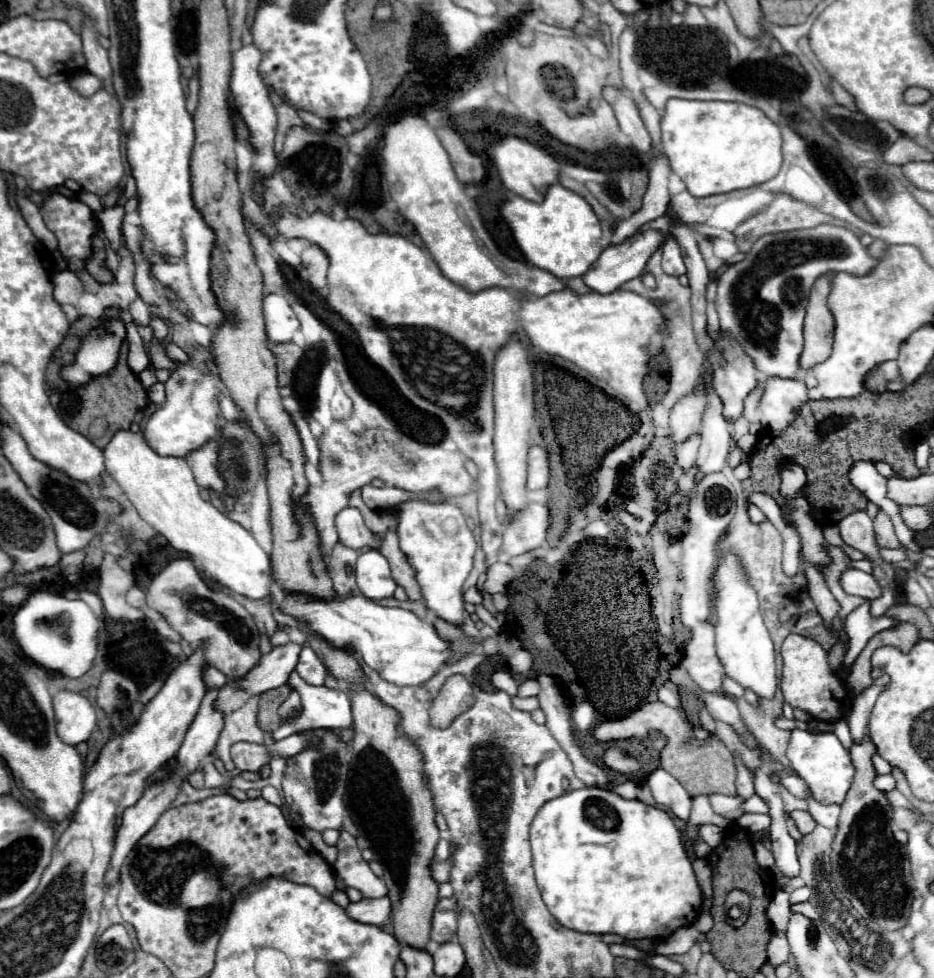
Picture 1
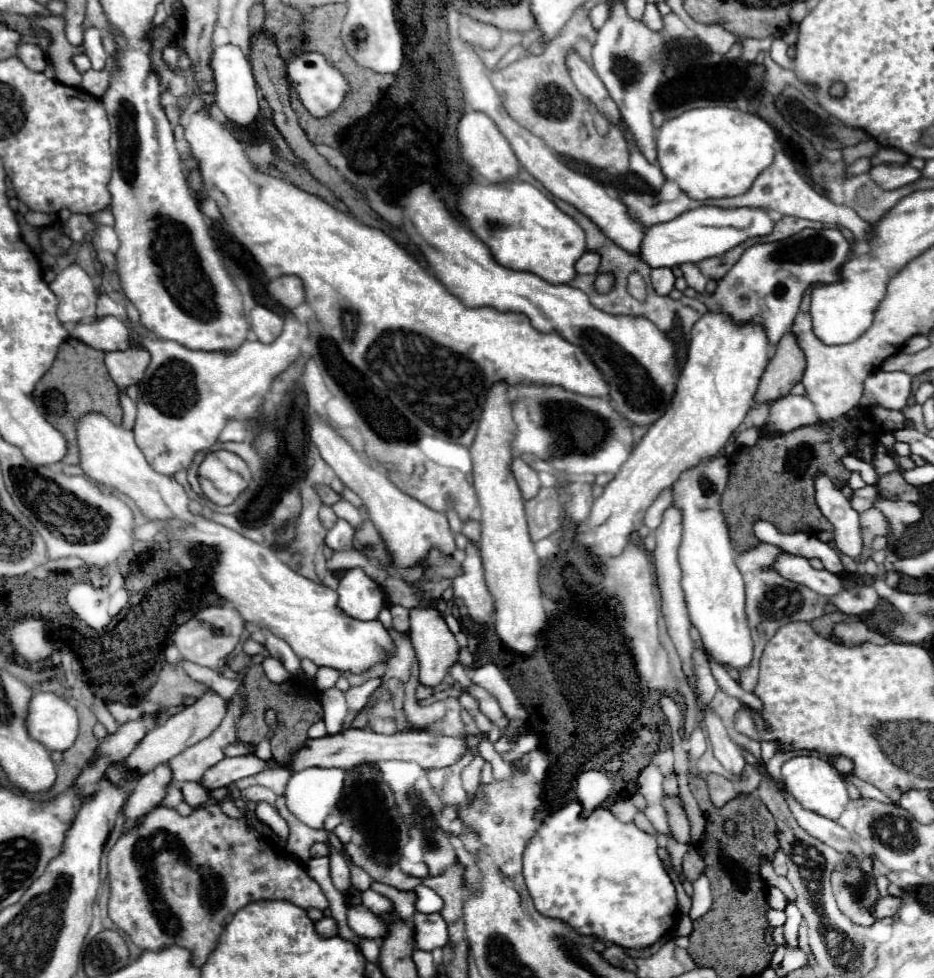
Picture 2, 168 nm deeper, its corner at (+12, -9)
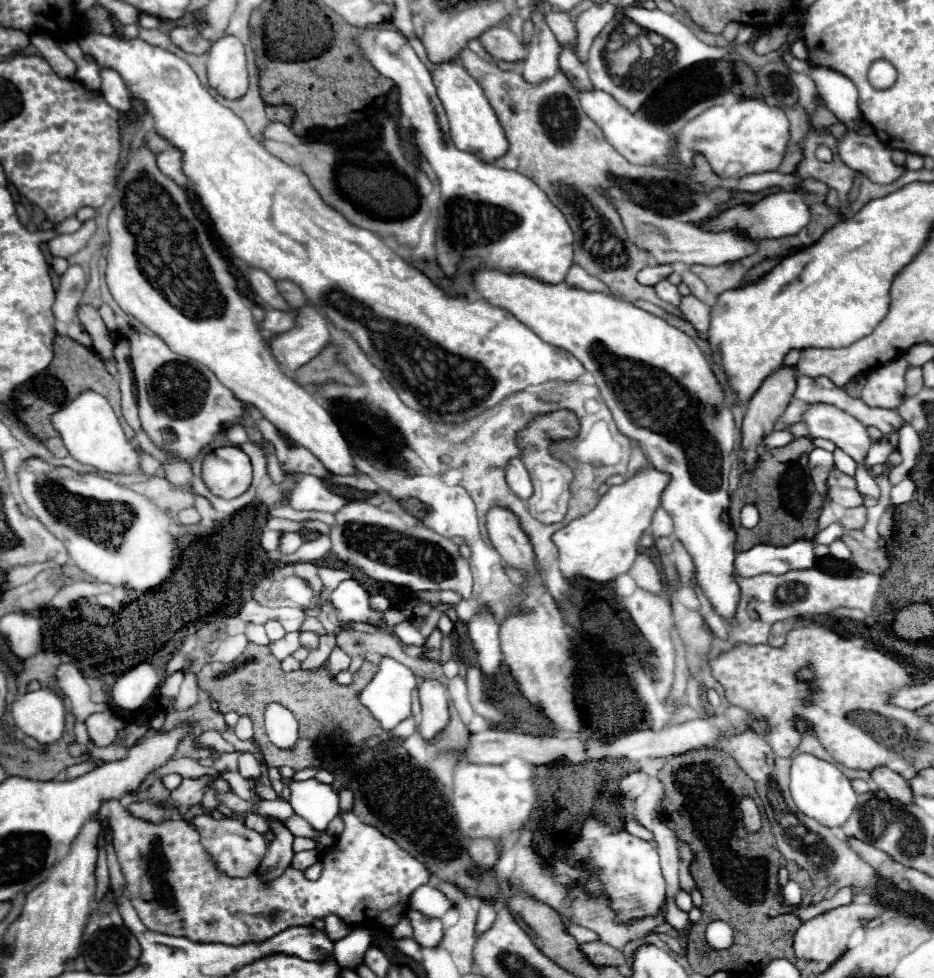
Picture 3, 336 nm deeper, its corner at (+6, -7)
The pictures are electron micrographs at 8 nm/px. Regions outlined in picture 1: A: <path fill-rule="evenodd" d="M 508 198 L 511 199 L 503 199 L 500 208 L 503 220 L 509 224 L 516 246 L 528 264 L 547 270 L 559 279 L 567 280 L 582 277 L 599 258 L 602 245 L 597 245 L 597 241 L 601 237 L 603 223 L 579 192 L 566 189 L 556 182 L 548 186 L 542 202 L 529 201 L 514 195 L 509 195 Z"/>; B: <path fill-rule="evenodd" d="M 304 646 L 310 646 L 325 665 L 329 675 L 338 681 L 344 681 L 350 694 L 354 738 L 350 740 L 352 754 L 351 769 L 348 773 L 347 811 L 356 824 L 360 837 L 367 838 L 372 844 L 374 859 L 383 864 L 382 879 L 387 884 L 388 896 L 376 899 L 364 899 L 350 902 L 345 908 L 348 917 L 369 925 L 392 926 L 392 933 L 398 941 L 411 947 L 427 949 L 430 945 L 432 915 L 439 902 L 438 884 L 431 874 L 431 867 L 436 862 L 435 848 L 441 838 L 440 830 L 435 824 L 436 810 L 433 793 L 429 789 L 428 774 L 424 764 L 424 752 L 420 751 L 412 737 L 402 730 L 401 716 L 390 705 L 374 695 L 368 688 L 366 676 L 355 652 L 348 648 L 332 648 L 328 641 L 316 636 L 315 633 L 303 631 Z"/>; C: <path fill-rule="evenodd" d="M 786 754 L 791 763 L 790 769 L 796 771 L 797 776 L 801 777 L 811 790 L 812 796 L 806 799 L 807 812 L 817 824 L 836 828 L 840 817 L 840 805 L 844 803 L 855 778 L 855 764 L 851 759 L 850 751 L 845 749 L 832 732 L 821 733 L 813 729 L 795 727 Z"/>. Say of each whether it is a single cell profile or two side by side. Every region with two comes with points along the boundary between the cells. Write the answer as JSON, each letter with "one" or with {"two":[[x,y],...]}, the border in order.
{"A":"one","B":{"two":[[388,896],[391,905],[391,924]]},"C":{"two":[[811,796],[822,804],[835,803],[839,805]]}}

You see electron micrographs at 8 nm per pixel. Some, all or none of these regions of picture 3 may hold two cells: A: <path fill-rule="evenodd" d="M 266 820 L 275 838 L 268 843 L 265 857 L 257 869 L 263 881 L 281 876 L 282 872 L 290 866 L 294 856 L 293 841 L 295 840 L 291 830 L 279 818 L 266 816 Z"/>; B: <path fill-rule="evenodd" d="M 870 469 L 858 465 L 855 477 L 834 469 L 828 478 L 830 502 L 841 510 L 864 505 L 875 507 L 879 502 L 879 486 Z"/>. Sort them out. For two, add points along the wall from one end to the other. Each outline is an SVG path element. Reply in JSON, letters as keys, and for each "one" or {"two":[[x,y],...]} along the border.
{"A":"one","B":{"two":[[854,477],[856,489],[862,496],[864,504]]}}

